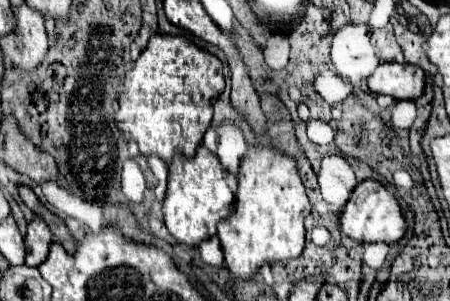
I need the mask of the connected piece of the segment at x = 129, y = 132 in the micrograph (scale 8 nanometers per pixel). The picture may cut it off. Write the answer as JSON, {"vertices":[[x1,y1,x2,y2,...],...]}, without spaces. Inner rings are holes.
{"vertices":[[156,33,134,61,134,67,126,71,116,125,128,139,138,143,142,155,158,155,170,163,178,147,186,157,192,157,210,127,212,105,222,91,224,75,218,57,186,37]]}

